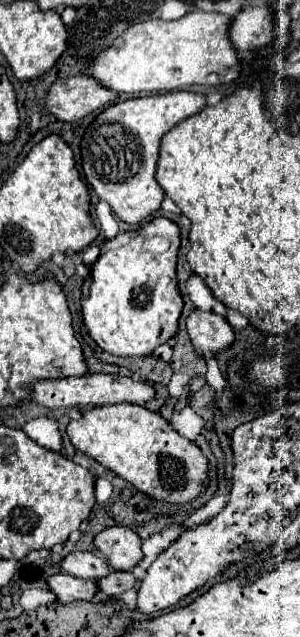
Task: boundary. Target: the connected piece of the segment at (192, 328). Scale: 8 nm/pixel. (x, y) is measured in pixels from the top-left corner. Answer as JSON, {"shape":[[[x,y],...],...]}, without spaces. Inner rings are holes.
{"shape":[[[198,309],[192,311],[186,321],[186,327],[192,339],[194,353],[198,357],[204,357],[206,353],[214,357],[220,351],[232,347],[234,343],[234,329],[224,317],[216,315],[214,311],[208,311],[208,313]]]}

